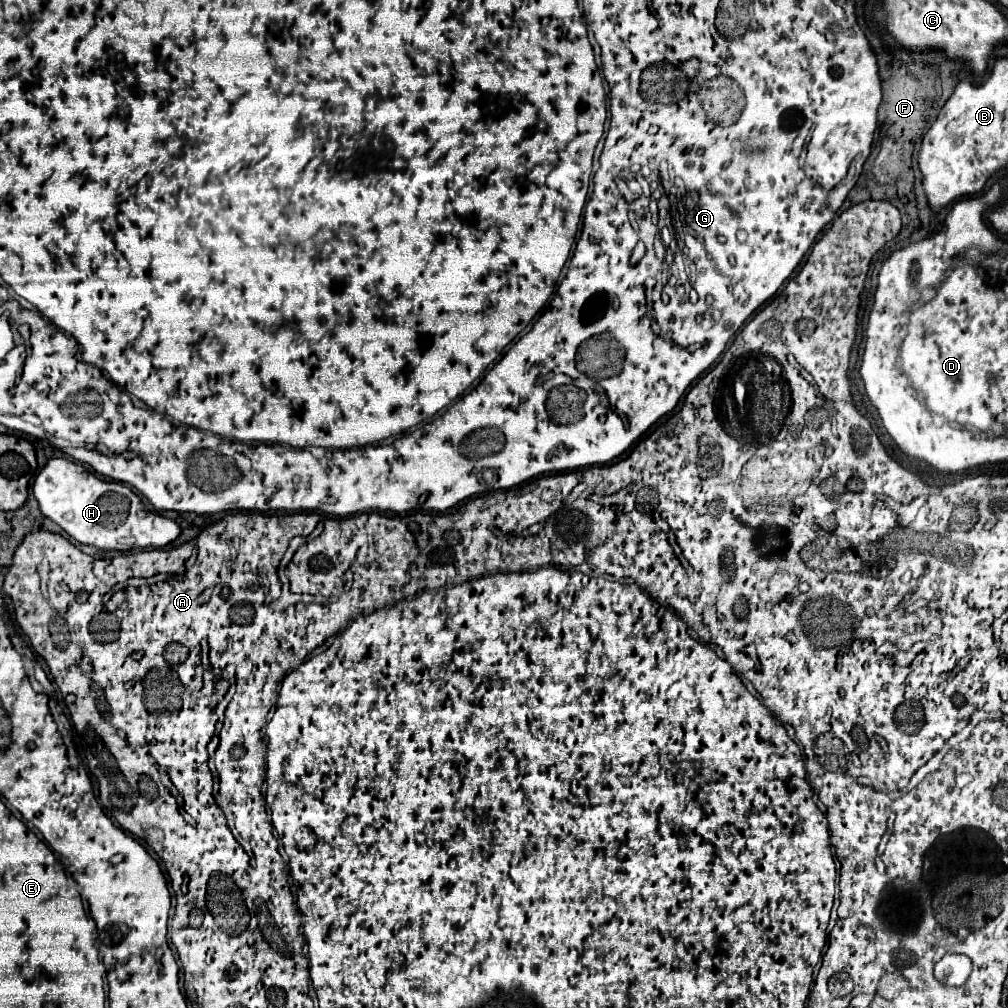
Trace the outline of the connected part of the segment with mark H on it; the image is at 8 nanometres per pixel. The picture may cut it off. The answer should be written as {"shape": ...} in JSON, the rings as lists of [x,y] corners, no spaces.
{"shape":[[[51,458],[41,468],[33,482],[33,494],[43,516],[59,524],[77,542],[97,546],[99,550],[127,552],[131,548],[163,548],[181,532],[175,520],[147,510],[127,484],[103,480],[83,464],[67,458]]]}

